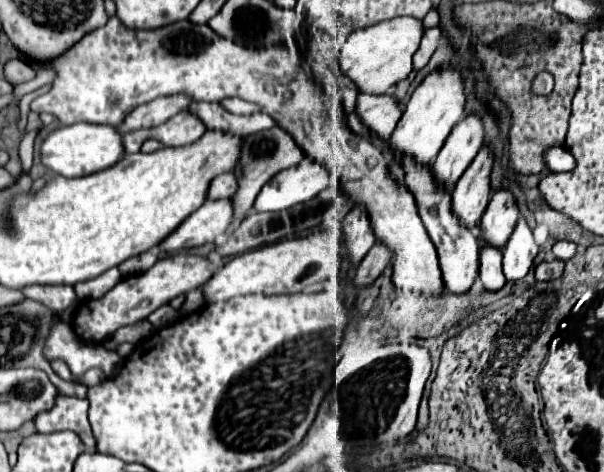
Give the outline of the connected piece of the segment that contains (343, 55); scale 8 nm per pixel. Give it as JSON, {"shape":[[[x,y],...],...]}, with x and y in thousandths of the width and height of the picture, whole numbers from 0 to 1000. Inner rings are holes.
{"shape":[[[659,36],[659,44],[632,44],[626,53],[586,61],[570,87],[570,104],[560,104],[563,146],[589,180],[593,197],[636,201],[649,180],[679,159],[682,117],[692,104],[699,74],[699,44],[685,44],[679,36]]]}

